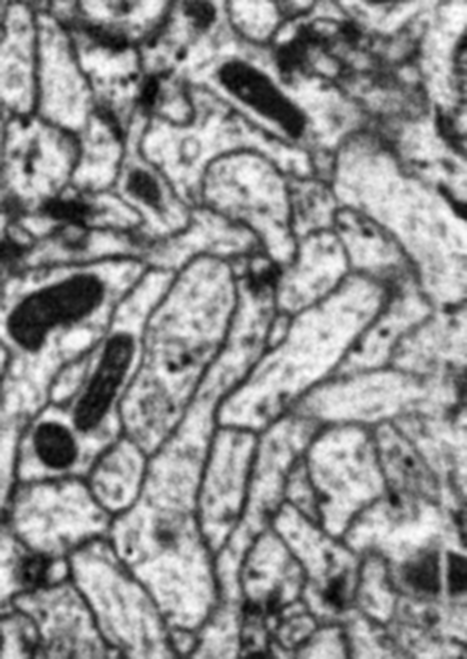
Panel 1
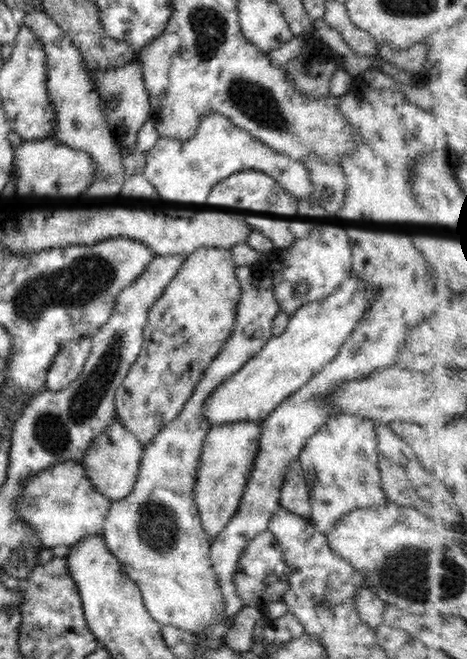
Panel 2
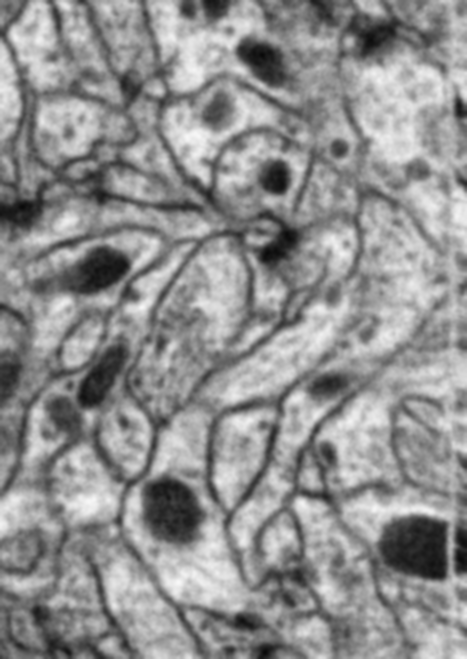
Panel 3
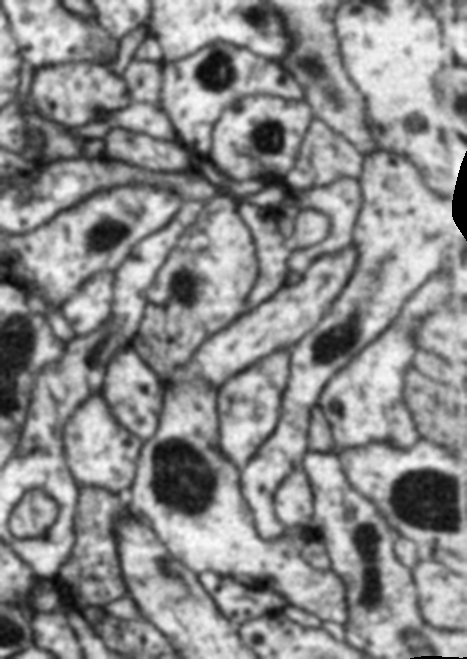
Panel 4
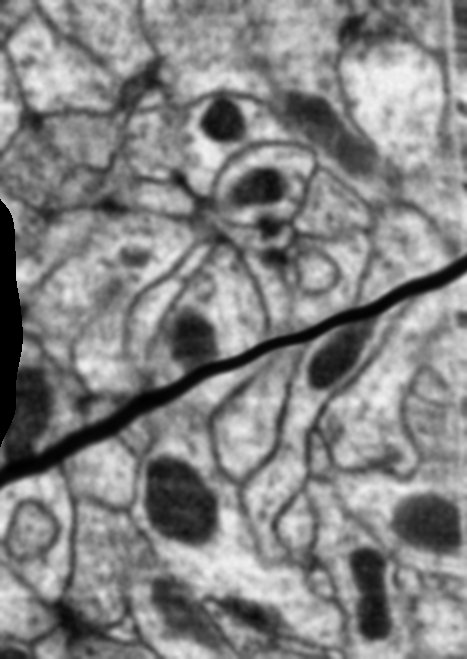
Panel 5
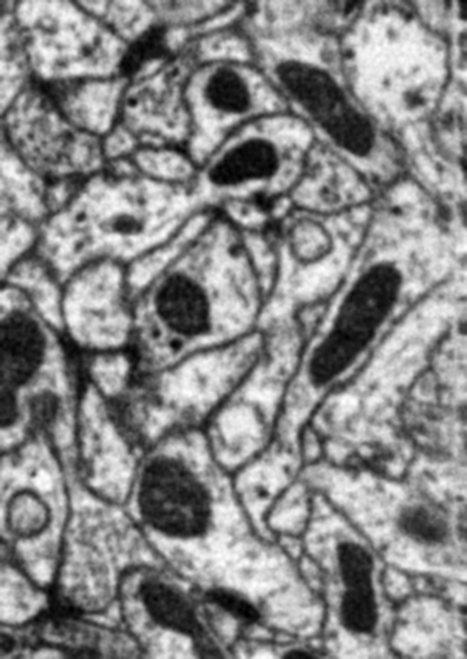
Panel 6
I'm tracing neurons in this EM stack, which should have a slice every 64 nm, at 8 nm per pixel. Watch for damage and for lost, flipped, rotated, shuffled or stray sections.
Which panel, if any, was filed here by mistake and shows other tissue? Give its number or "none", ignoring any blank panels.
none

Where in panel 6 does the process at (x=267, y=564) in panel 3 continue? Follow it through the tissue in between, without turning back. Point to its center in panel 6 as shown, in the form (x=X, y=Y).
(x=290, y=511)

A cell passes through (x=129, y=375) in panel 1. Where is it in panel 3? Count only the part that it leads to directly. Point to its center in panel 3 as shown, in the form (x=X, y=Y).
(x=69, y=409)

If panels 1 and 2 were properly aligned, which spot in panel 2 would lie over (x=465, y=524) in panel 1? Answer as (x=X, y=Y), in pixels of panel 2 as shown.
(x=458, y=532)

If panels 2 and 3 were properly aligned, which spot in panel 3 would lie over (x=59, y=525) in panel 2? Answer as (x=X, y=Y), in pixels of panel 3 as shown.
(x=74, y=510)

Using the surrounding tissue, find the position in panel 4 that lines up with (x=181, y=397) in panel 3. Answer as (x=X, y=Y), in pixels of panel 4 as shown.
(x=188, y=359)

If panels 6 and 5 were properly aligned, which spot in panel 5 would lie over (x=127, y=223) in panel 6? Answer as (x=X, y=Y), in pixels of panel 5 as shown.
(x=131, y=256)

